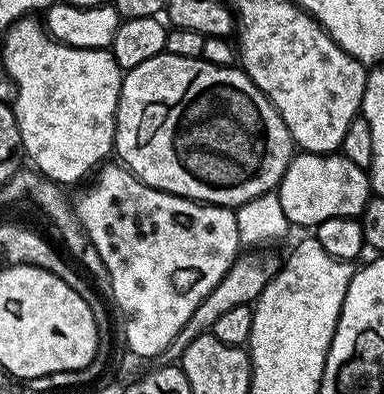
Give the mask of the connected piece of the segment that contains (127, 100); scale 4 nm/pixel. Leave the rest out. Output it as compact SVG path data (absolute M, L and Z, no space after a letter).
M162 52L156 57L148 57L148 61L136 65L132 70L123 74L118 112L116 112L116 121L114 122L114 151L122 158L119 160L126 168L141 183L147 183L149 187L155 187L164 193L179 195L185 199L195 199L197 203L214 203L218 207L237 209L256 197L271 194L277 188L278 182L284 177L284 169L288 169L290 160L296 154L296 144L288 133L288 125L284 125L280 113L270 104L266 94L247 77L245 71L237 66L212 65L201 57L193 59Z

